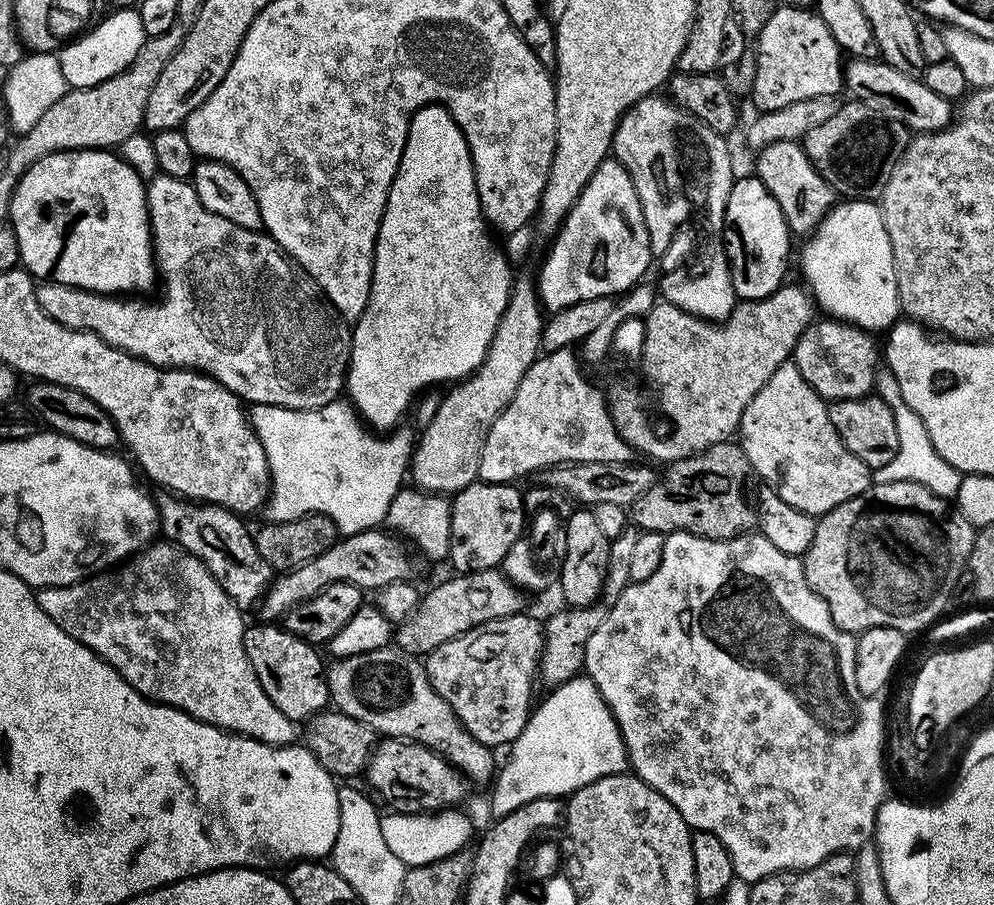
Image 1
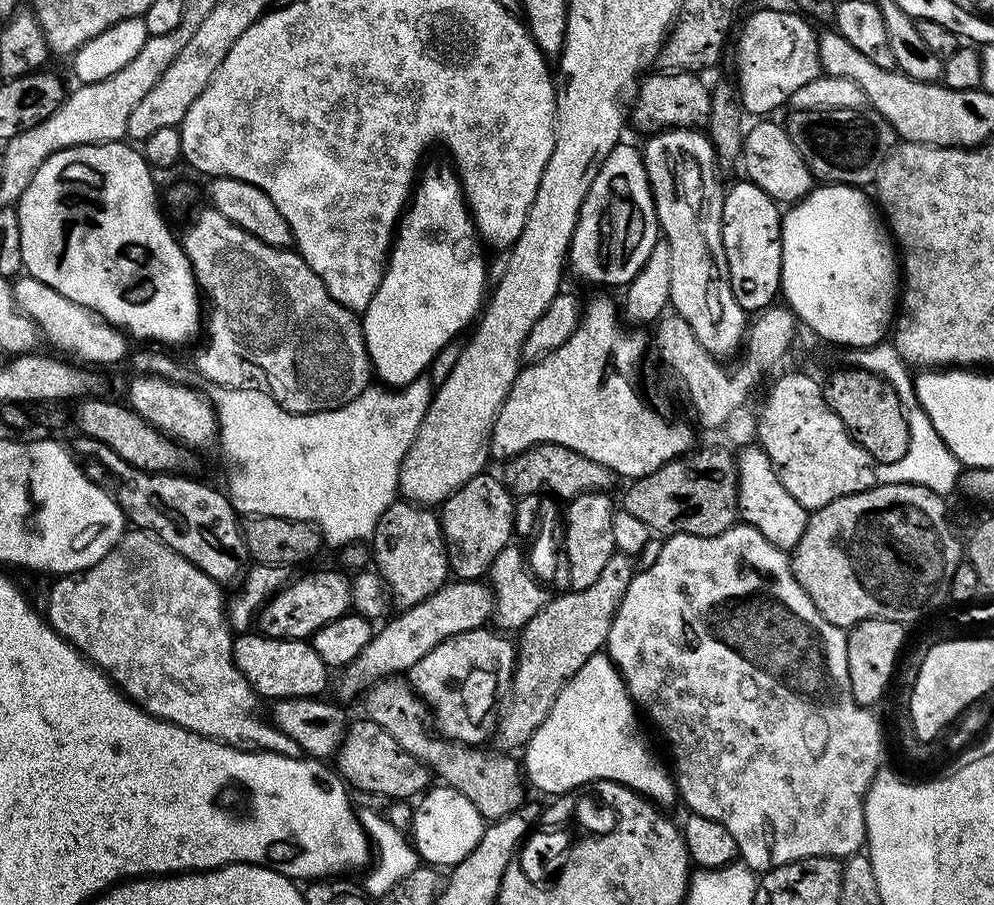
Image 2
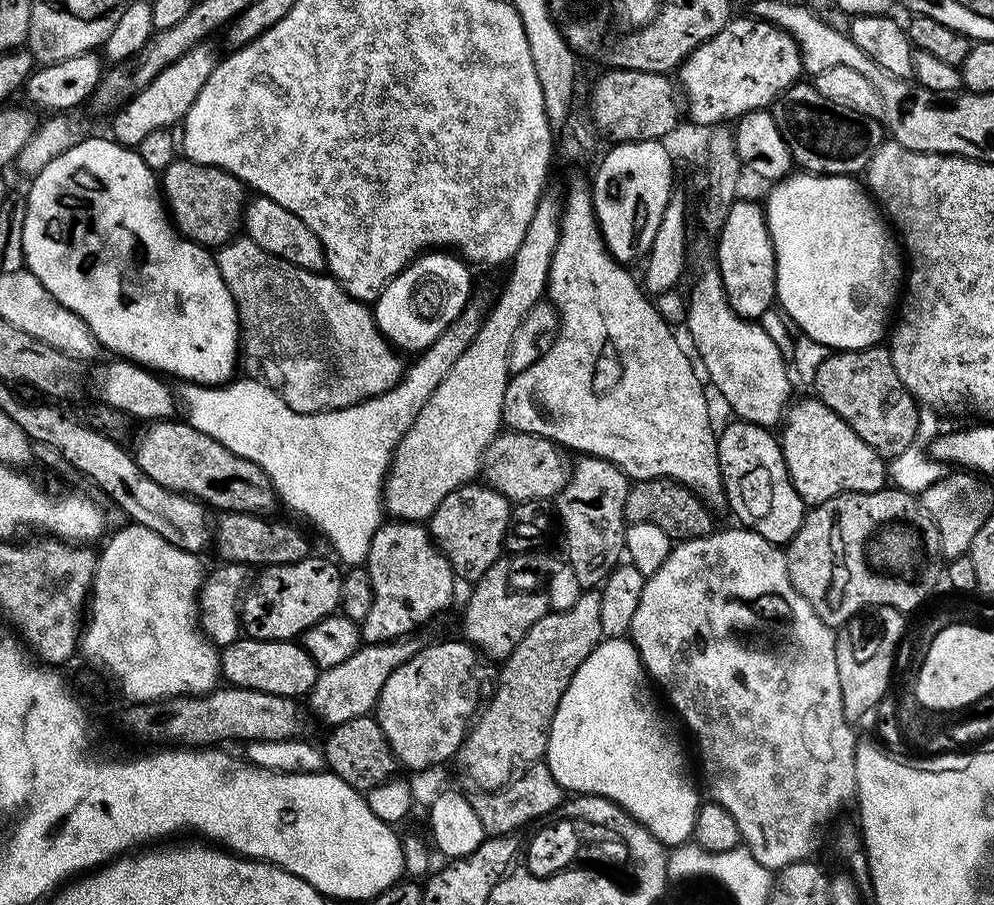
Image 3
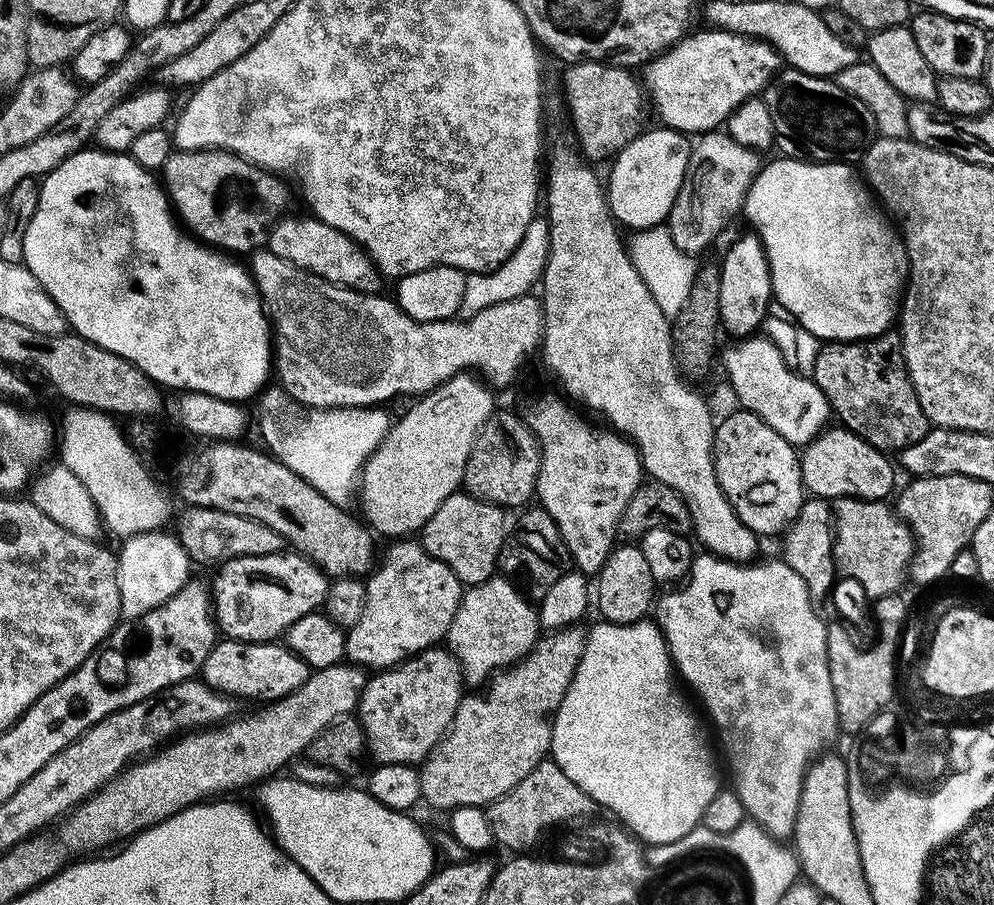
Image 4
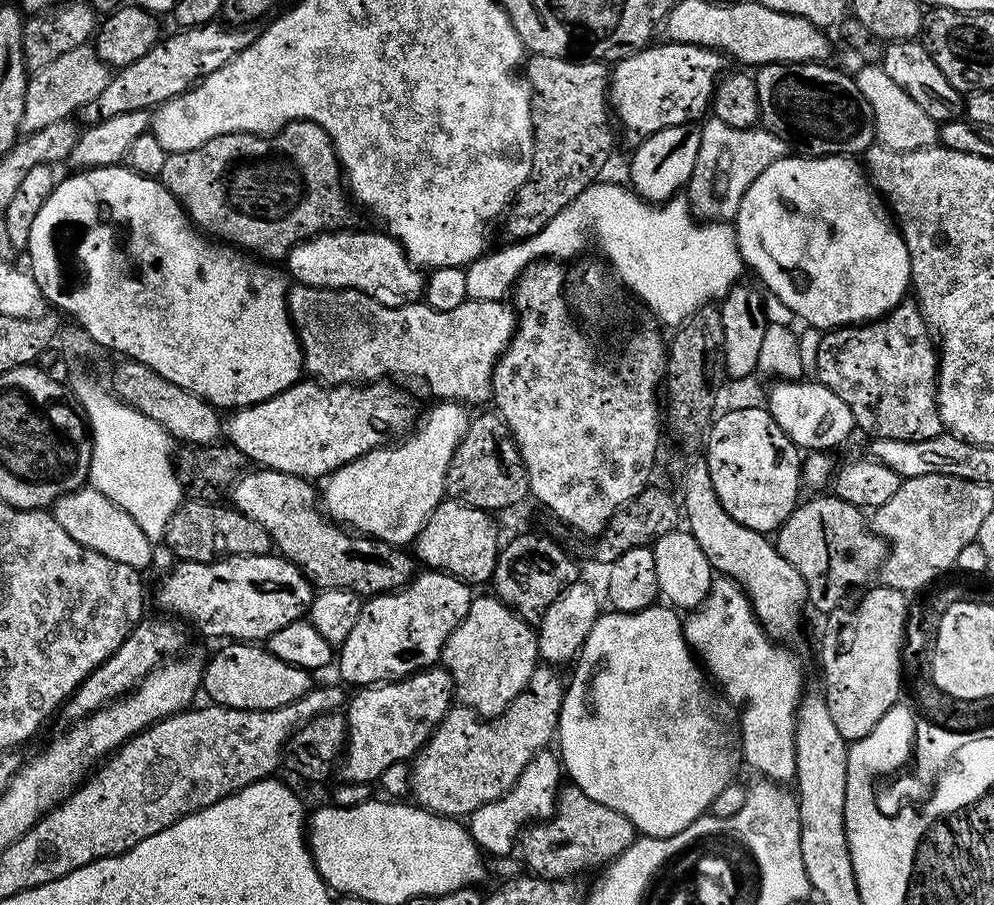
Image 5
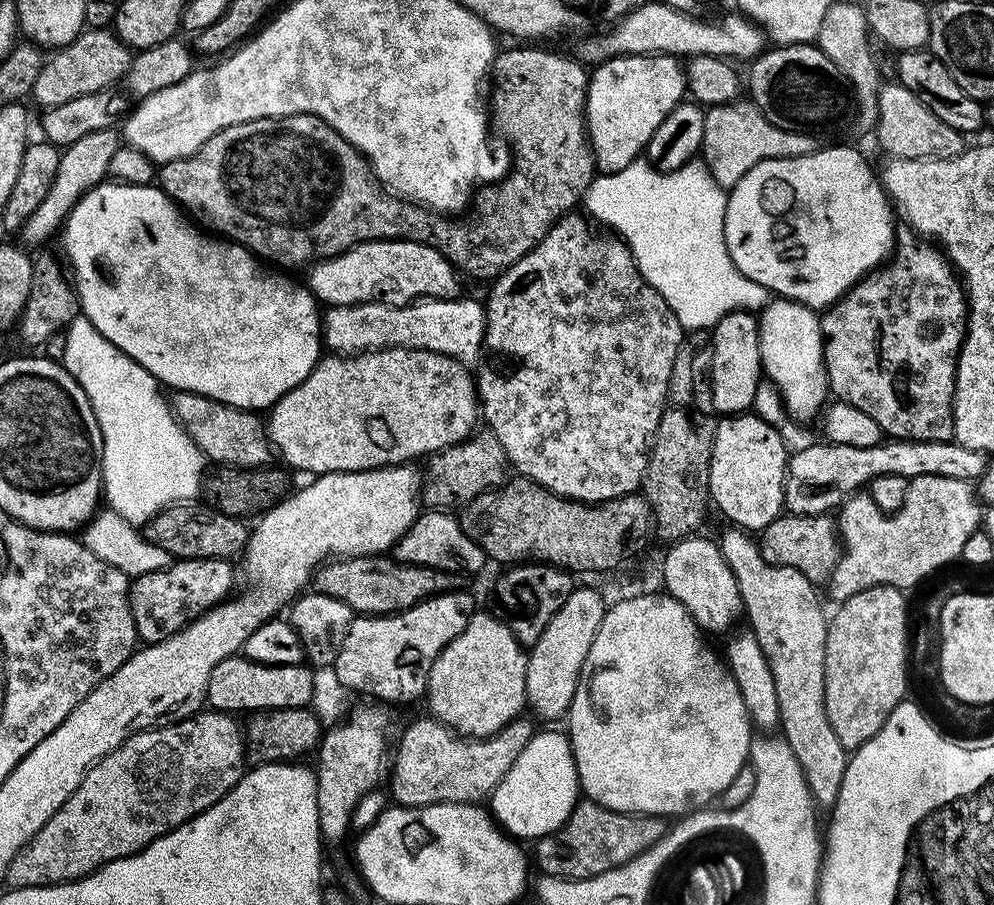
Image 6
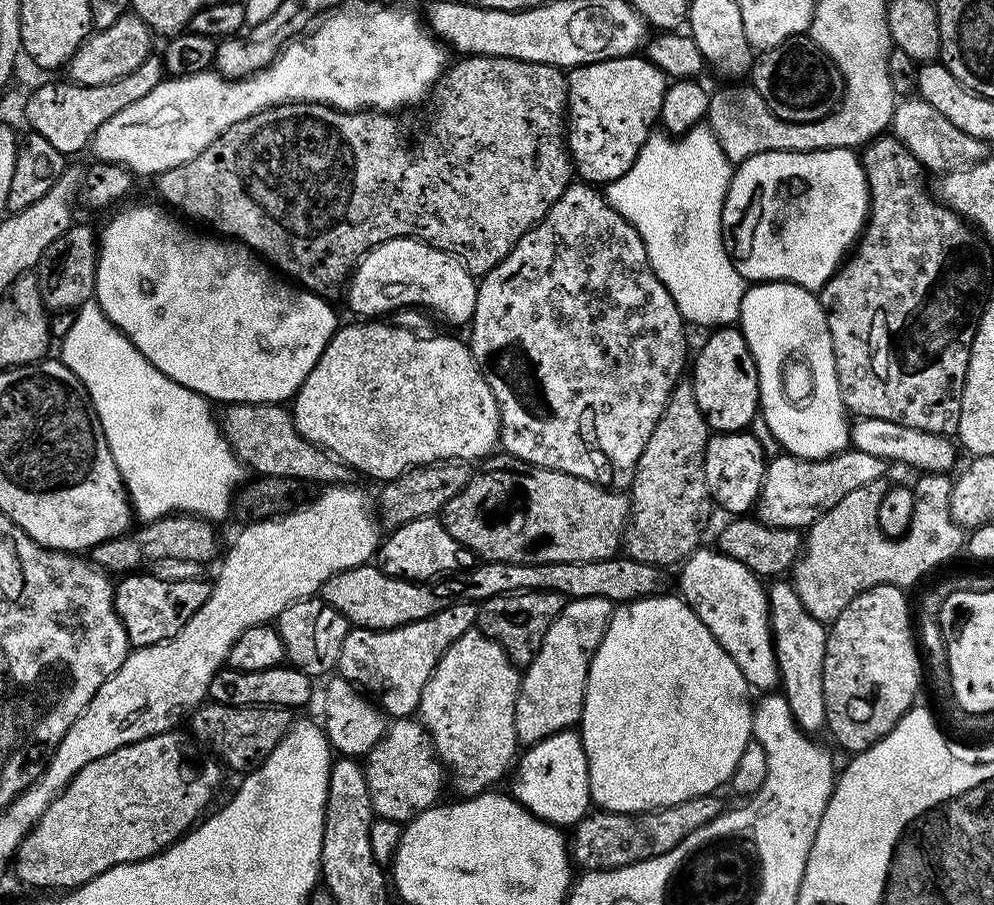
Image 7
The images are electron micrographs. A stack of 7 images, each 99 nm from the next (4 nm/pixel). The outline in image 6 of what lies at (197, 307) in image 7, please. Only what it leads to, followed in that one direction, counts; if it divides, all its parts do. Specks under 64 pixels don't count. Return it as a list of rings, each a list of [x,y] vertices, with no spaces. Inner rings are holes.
[[[105,182],[96,188],[91,188],[73,206],[72,213],[62,225],[64,252],[72,263],[73,274],[76,275],[74,287],[76,297],[80,300],[81,313],[95,326],[98,334],[102,334],[102,338],[114,342],[118,350],[122,350],[131,360],[141,364],[154,379],[160,381],[161,385],[168,387],[169,384],[176,392],[202,394],[206,398],[214,398],[235,408],[271,409],[272,405],[277,404],[285,394],[294,390],[294,386],[302,383],[322,358],[322,312],[318,307],[318,301],[301,281],[299,284],[298,281],[288,277],[291,275],[281,274],[265,266],[244,245],[233,244],[227,238],[217,238],[199,227],[196,227],[197,229],[192,227],[196,227],[193,221],[185,215],[176,201],[165,196],[159,186]]]

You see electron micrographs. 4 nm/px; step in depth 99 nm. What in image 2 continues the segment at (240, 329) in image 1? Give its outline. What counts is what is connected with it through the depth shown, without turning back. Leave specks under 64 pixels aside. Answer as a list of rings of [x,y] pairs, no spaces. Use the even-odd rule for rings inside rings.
[[[205,206],[197,214],[196,221],[185,230],[184,236],[182,232],[182,243],[186,258],[192,263],[192,269],[196,275],[196,283],[203,299],[206,301],[206,332],[208,328],[208,341],[196,352],[197,369],[195,368],[195,371],[200,376],[201,374],[204,375],[205,381],[208,384],[220,384],[228,388],[263,389],[281,407],[287,411],[297,413],[334,411],[335,408],[340,408],[354,398],[361,396],[364,393],[364,389],[369,387],[374,373],[372,363],[368,357],[368,351],[366,350],[364,326],[361,317],[346,306],[342,306],[332,297],[330,290],[326,290],[322,278],[318,278],[318,274],[314,274],[314,270],[310,270],[310,266],[306,266],[306,262],[300,257],[299,252],[289,250],[288,248],[275,248],[258,238],[254,238],[254,234],[242,230],[242,226],[234,226],[234,222],[230,222],[230,218],[218,214],[218,210],[211,206]],[[24,274],[12,284],[12,293],[20,311],[28,319],[33,320],[36,327],[39,328],[41,337],[45,341],[49,340],[54,347],[61,348],[62,351],[69,352],[72,356],[77,356],[77,358],[72,357],[77,361],[85,362],[90,366],[96,366],[92,364],[116,364],[120,359],[123,361],[129,355],[130,345],[128,346],[128,343],[130,340],[125,333],[110,322],[106,322],[94,310],[90,310],[86,306],[78,306],[78,302],[70,302],[70,298],[58,294],[58,290],[54,290],[54,286],[46,286],[46,282],[38,282],[38,278]]]

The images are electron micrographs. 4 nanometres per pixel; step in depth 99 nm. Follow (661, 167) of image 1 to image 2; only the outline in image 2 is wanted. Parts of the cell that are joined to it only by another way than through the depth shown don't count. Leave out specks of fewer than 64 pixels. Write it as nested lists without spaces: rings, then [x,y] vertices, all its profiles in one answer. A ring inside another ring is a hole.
[[[669,128],[647,137],[642,144],[642,155],[650,190],[656,207],[656,223],[662,233],[663,243],[670,246],[672,273],[670,274],[670,308],[694,330],[694,338],[711,356],[717,358],[735,357],[741,351],[750,327],[744,308],[738,306],[734,290],[730,286],[730,274],[726,266],[726,250],[722,246],[722,206],[725,185],[720,185],[720,176],[715,150],[703,131],[690,128]]]

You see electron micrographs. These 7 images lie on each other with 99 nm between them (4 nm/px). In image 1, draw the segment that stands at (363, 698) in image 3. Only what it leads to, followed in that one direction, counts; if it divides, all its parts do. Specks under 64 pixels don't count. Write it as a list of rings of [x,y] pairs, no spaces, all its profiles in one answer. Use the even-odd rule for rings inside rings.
[[[500,568],[481,572],[452,574],[449,580],[433,586],[423,593],[420,605],[410,618],[399,625],[394,632],[394,644],[401,652],[417,658],[433,652],[442,642],[450,642],[486,622],[494,622],[503,616],[518,616],[525,611],[523,588],[516,587]]]

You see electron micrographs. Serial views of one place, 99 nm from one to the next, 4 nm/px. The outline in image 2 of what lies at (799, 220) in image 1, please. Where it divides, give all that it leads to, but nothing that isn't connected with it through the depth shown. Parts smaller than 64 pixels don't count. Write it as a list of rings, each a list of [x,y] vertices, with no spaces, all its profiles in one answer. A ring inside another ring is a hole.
[[[760,118],[755,123],[752,129],[749,127],[743,133],[743,175],[762,190],[766,190],[766,194],[770,194],[772,200],[784,206],[791,206],[812,191],[812,171],[802,154],[798,154],[798,146],[790,142],[790,134],[783,123],[775,124],[772,118]]]

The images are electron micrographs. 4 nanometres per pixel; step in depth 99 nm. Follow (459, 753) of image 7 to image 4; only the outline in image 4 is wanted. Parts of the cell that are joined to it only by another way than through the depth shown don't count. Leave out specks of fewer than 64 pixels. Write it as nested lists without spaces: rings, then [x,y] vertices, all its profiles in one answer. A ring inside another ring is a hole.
[[[493,574],[486,582],[464,589],[458,614],[450,622],[446,647],[459,662],[465,685],[491,681],[497,672],[511,668],[536,647],[542,632],[537,605],[533,601],[531,604],[512,584],[515,583],[509,577]]]

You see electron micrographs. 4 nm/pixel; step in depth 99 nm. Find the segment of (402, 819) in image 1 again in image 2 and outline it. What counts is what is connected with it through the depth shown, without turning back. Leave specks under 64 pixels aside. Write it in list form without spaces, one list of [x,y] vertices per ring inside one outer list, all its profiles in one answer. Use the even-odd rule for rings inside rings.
[[[448,785],[431,787],[420,799],[412,820],[410,838],[419,857],[436,868],[453,868],[473,852],[486,827],[484,816],[478,813],[470,798]]]

